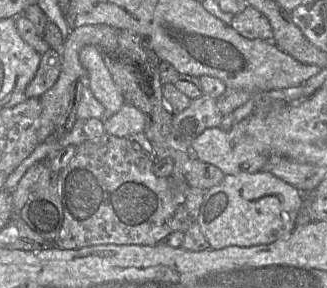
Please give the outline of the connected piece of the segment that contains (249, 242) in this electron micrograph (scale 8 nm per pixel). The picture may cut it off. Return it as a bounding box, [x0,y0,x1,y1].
[197,170,303,250]

